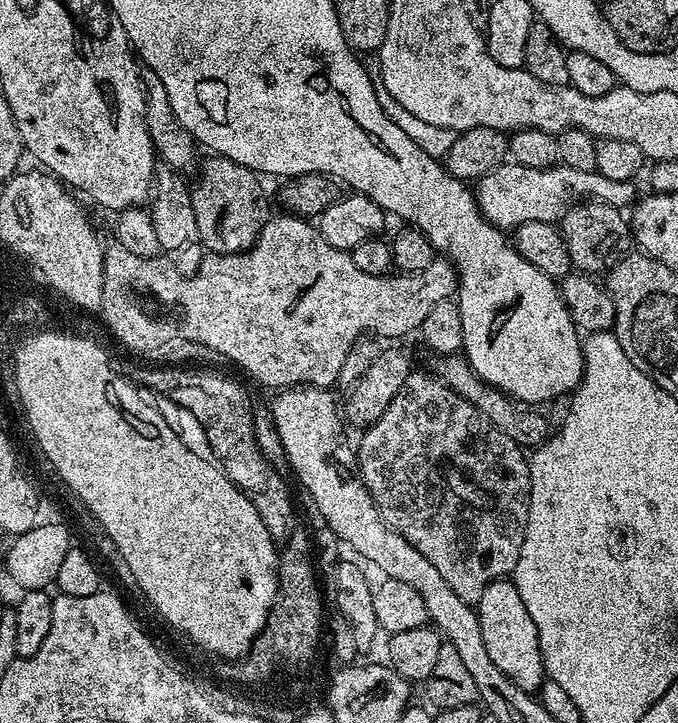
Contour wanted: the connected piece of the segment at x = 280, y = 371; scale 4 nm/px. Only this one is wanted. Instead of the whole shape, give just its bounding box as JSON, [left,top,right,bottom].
[99,215,457,390]

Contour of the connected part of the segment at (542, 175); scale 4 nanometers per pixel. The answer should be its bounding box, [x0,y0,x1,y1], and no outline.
[474,162,637,230]

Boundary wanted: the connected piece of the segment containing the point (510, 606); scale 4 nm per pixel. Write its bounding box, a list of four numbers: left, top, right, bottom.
[474,578,546,693]

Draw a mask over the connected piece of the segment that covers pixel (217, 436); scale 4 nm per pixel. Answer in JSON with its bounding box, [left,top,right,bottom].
[144,372,297,541]

